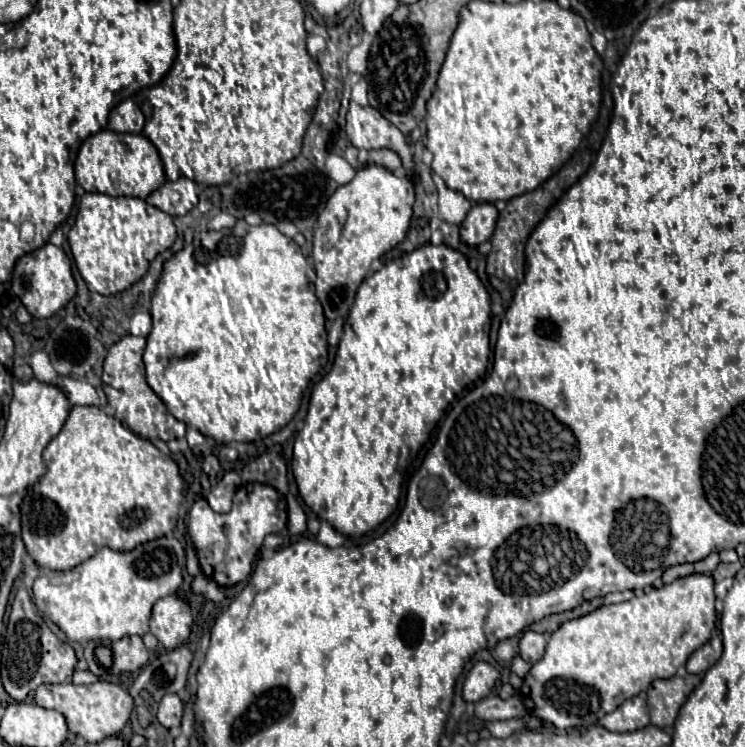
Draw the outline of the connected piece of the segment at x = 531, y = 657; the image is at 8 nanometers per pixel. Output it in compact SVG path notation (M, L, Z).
M524 631L524 635L520 637L520 657L534 665L538 663L538 659L542 659L544 655L544 649L546 649L546 639L544 635L536 633L536 631Z

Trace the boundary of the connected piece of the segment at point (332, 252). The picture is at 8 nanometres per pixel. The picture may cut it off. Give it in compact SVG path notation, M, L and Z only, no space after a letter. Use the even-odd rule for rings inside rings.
M368 165L356 171L356 177L336 189L336 193L328 199L326 209L318 217L318 227L314 231L314 269L316 269L316 297L324 307L324 315L328 321L344 317L354 303L354 295L362 279L368 275L374 259L384 255L394 243L400 243L410 227L412 219L412 203L414 203L414 183L408 177L396 177L394 173Z

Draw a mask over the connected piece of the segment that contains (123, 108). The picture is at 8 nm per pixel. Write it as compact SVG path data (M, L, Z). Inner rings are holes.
M124 99L110 111L108 129L116 133L142 133L144 115L134 99Z

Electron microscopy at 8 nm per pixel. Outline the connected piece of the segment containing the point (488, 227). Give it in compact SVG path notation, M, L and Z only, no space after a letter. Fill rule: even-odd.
M474 203L470 215L460 225L460 237L464 243L476 247L488 241L494 233L498 219L498 209L492 203Z

